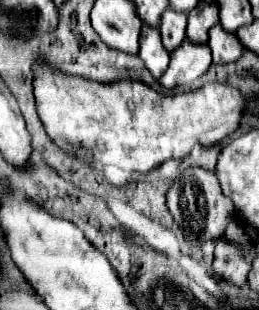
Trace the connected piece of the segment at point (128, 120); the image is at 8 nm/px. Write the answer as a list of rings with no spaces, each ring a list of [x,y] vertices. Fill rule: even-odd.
[[[36,62],[34,70],[36,110],[46,128],[46,134],[68,156],[76,156],[80,148],[92,150],[90,164],[94,168],[118,166],[128,172],[148,172],[170,158],[186,158],[196,144],[204,148],[216,146],[238,128],[238,122],[242,118],[242,94],[232,86],[222,86],[218,82],[210,82],[196,92],[164,96],[138,82],[114,82],[114,86],[98,86],[98,82],[82,82],[82,78],[68,78],[68,74],[56,74],[56,70],[48,68],[46,62]]]

